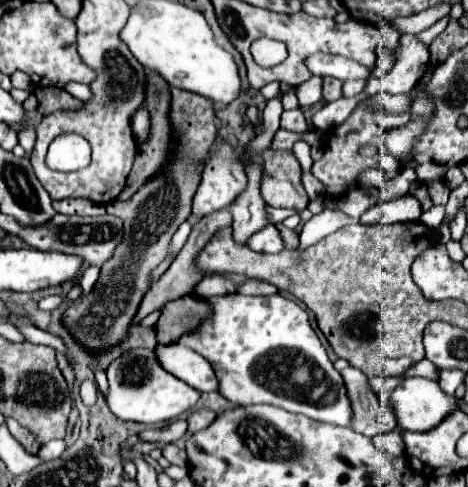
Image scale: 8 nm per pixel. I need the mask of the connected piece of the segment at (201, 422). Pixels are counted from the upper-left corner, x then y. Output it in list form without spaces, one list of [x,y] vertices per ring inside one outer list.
[[[197,410],[197,412],[193,412],[193,414],[187,418],[187,422],[189,422],[189,432],[191,432],[191,434],[201,432],[203,428],[211,426],[215,418],[217,418],[217,414],[211,412],[211,410]]]

